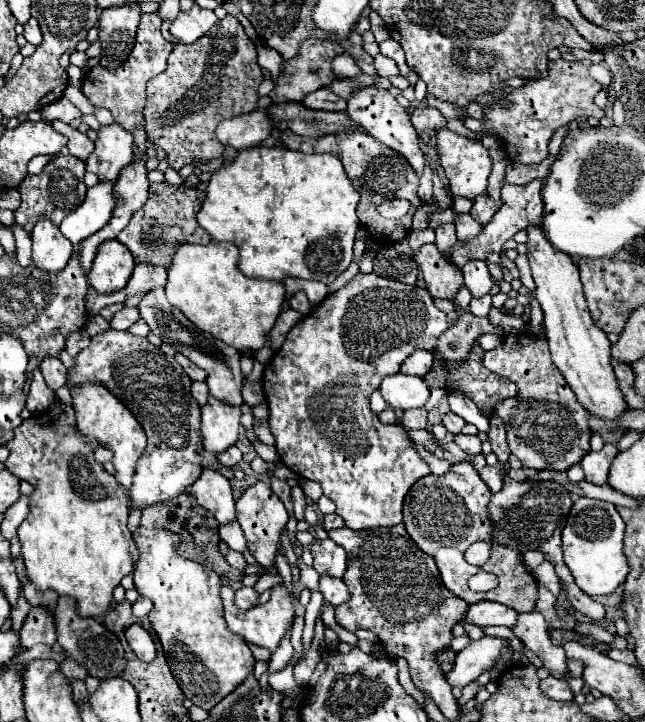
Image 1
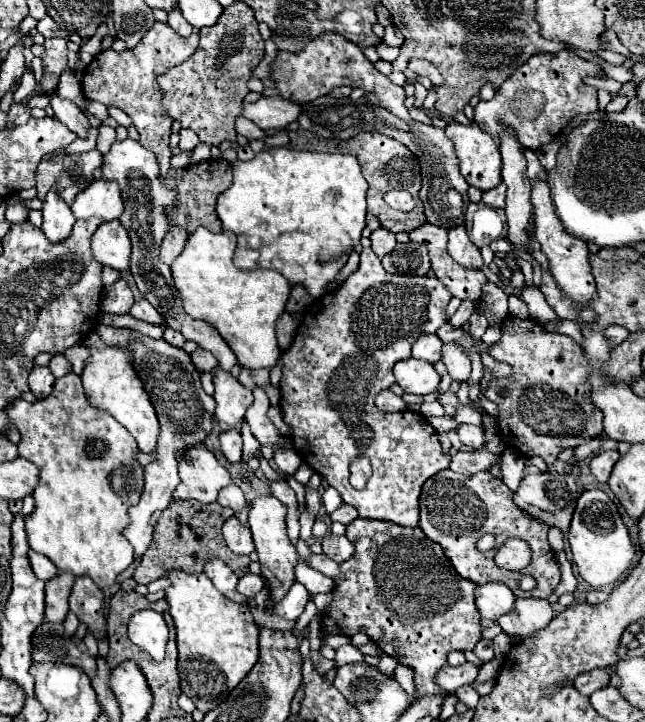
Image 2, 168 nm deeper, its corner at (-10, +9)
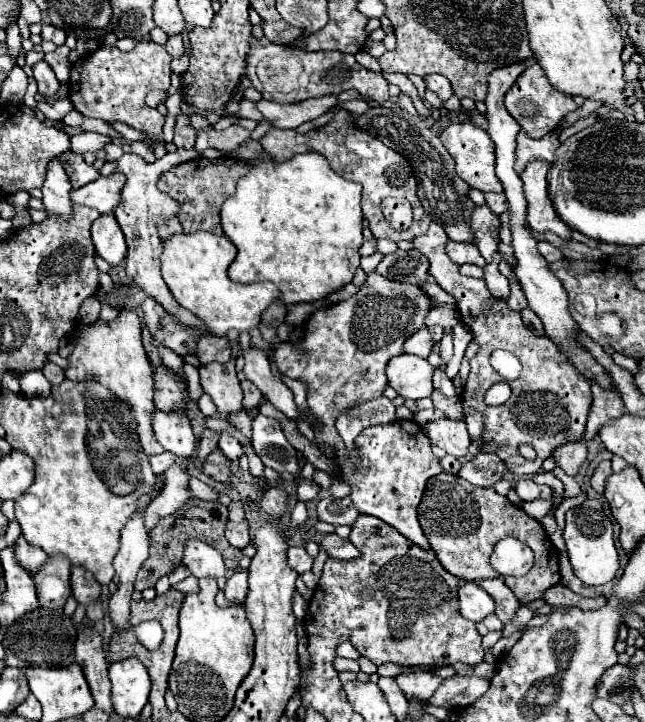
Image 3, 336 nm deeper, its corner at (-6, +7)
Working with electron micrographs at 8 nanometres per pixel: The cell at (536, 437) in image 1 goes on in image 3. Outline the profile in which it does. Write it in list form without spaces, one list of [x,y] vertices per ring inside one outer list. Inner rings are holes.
[[[431,223],[425,235],[413,239],[413,247],[429,259],[429,273],[435,277],[441,289],[455,297],[463,323],[469,325],[469,329],[473,331],[473,341],[479,343],[479,351],[471,359],[471,373],[461,397],[465,411],[469,407],[475,407],[485,415],[485,445],[481,447],[481,451],[499,455],[507,469],[515,475],[539,473],[543,461],[559,445],[569,441],[581,441],[585,437],[585,421],[591,407],[589,379],[569,361],[565,351],[559,349],[549,337],[537,337],[531,329],[527,329],[519,313],[511,311],[505,301],[495,299],[485,287],[483,279],[463,277],[459,273],[459,267],[447,257],[445,243],[447,235],[443,233],[443,227],[437,223]],[[493,349],[511,351],[523,367],[519,379],[507,381],[513,395],[501,407],[487,407],[483,401],[483,395],[491,385],[505,381],[489,363],[489,353]],[[519,445],[531,445],[537,451],[537,457],[533,461],[521,457]]]

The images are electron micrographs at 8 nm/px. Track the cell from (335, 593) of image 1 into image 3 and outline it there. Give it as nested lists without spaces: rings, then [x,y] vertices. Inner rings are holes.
[[[289,547],[287,549],[287,561],[299,575],[307,573],[313,567],[313,557],[309,557],[305,547]]]

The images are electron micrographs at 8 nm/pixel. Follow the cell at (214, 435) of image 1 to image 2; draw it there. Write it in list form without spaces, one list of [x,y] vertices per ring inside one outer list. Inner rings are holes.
[[[215,367],[211,371],[213,385],[215,385],[215,419],[229,427],[239,427],[243,423],[245,411],[253,403],[253,393],[245,389],[231,373],[223,371],[221,367]]]

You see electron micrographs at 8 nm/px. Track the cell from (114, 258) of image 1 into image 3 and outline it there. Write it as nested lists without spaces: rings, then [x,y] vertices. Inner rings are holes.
[[[111,213],[101,215],[93,223],[91,237],[93,237],[97,255],[103,257],[109,265],[119,265],[125,259],[125,253],[127,253],[125,237],[123,237],[123,231],[119,229],[119,223],[115,221]]]

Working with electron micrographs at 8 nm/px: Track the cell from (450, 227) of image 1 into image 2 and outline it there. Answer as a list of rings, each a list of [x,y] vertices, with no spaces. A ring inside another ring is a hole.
[[[463,225],[453,227],[449,231],[449,255],[455,261],[459,261],[463,267],[469,267],[469,269],[479,269],[483,265],[481,251],[479,251],[479,247],[475,247],[469,241],[467,231],[465,231]]]

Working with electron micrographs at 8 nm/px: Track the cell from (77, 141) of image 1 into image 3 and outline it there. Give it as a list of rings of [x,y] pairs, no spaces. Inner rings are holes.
[[[37,61],[37,63],[33,65],[33,77],[37,79],[39,93],[45,97],[45,101],[47,101],[49,105],[53,105],[53,103],[55,103],[53,97],[59,93],[59,87],[61,87],[61,83],[57,81],[53,69],[51,69],[45,61]]]

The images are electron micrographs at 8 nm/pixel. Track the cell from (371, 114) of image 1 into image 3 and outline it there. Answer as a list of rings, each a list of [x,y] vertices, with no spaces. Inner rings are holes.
[[[251,39],[251,51],[247,55],[247,77],[251,79],[253,87],[265,97],[279,97],[273,101],[279,103],[297,103],[297,101],[305,101],[311,97],[323,97],[323,95],[339,95],[341,91],[347,89],[357,89],[363,97],[373,97],[379,103],[389,99],[389,89],[387,89],[387,81],[381,73],[373,73],[365,67],[361,67],[353,55],[347,53],[339,53],[339,51],[303,51],[297,47],[283,47],[283,45],[275,45],[271,41],[263,39]]]

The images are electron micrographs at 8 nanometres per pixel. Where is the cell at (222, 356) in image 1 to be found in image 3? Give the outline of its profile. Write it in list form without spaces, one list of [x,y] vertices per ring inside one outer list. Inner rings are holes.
[[[177,149],[175,153],[167,153],[165,157],[157,159],[155,163],[147,163],[143,157],[135,155],[135,153],[123,153],[121,159],[117,159],[117,171],[123,173],[127,177],[127,183],[125,187],[121,189],[121,203],[119,207],[115,209],[115,217],[117,217],[117,223],[125,235],[125,241],[127,241],[127,257],[125,257],[125,265],[127,265],[127,277],[141,287],[141,291],[147,293],[147,297],[155,299],[169,315],[175,317],[175,321],[183,323],[183,325],[189,325],[193,329],[199,329],[201,331],[201,337],[207,337],[211,335],[209,329],[203,325],[203,321],[199,317],[195,317],[191,311],[183,309],[171,295],[171,291],[167,289],[163,277],[161,277],[161,269],[159,269],[159,255],[163,253],[163,241],[157,233],[157,221],[159,219],[173,219],[177,217],[179,213],[179,201],[175,201],[171,195],[159,191],[157,187],[157,181],[159,181],[159,175],[185,163],[185,161],[191,161],[195,159],[197,153],[193,149]]]

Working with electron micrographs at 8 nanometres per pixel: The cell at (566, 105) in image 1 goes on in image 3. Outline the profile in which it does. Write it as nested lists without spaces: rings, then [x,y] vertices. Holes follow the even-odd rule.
[[[537,63],[529,65],[523,71],[523,75],[519,75],[519,79],[515,81],[515,85],[507,91],[507,95],[505,95],[505,107],[515,117],[515,121],[521,125],[521,129],[527,131],[527,135],[531,139],[541,139],[543,135],[555,131],[557,125],[565,119],[567,113],[579,109],[579,105],[575,105],[575,101],[573,101],[571,95],[557,91],[549,83],[549,79],[545,77],[545,71]]]

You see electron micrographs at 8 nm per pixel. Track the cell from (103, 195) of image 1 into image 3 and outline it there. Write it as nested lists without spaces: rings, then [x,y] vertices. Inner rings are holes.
[[[113,173],[109,177],[99,177],[97,181],[87,183],[71,191],[71,201],[75,205],[87,205],[97,209],[101,215],[113,213],[115,205],[119,205],[119,193],[123,189],[125,177],[121,173]]]

